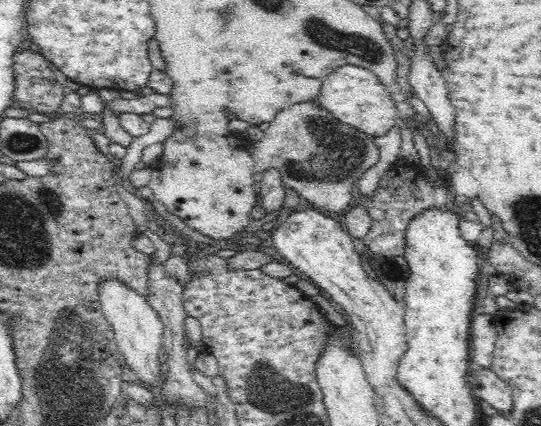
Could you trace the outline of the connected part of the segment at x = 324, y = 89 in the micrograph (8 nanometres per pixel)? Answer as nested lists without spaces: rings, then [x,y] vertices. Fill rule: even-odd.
[[[340,64],[320,79],[320,92],[316,94],[318,105],[332,114],[337,121],[361,130],[370,136],[382,136],[388,128],[399,124],[396,105],[372,71],[355,64]]]

